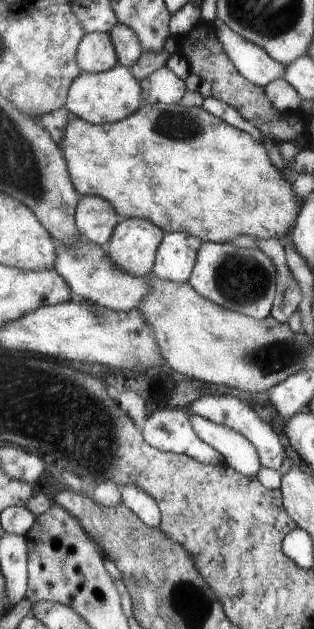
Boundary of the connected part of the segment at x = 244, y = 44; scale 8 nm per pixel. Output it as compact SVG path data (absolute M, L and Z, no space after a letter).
M216 17L214 23L219 28L223 50L230 56L235 68L251 83L265 87L285 74L287 65L273 60L261 46L235 34L221 18Z

